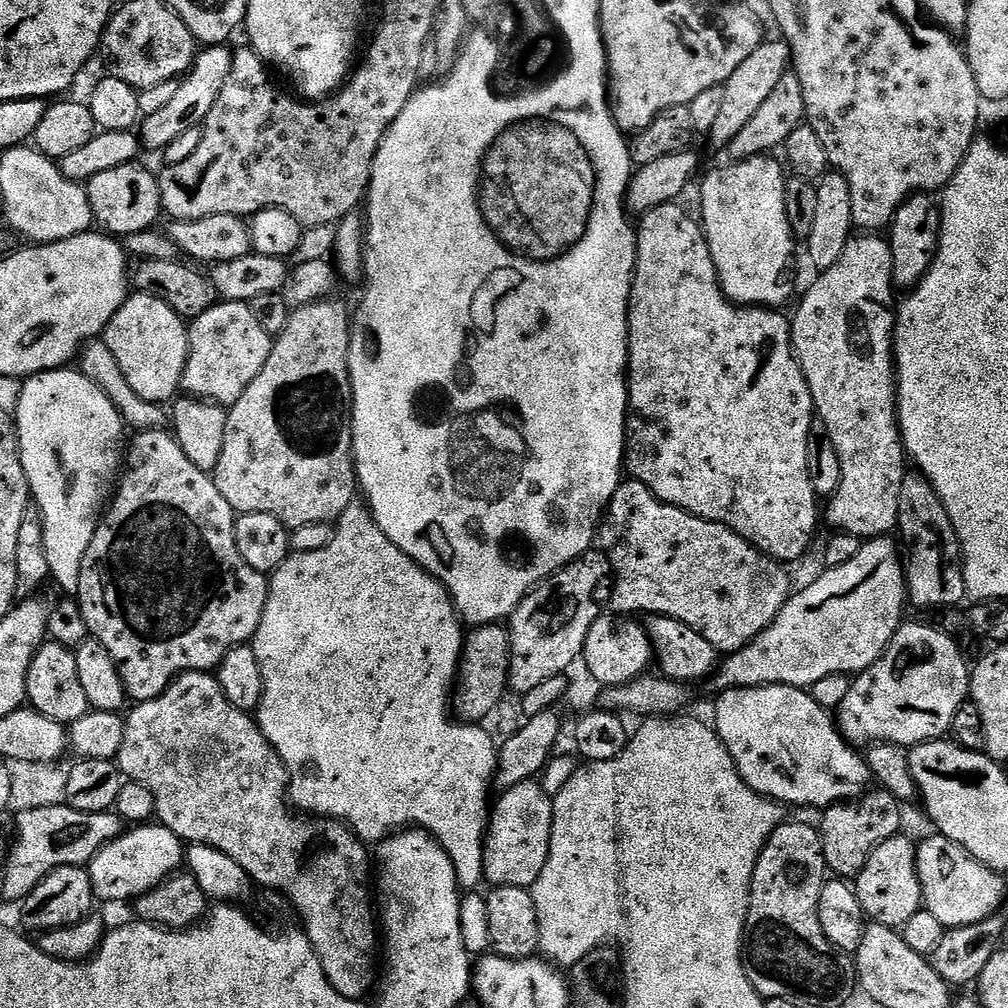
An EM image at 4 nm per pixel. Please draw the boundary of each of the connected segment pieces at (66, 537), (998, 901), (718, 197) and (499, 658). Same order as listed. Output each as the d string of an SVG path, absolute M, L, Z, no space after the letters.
M68 366L23 381L14 423L30 496L40 507L48 575L56 579L61 593L79 593L80 566L122 468L120 439L126 425L114 402L90 378Z
M931 835L916 844L916 869L924 895L923 907L938 920L942 928L970 926L1000 911L1004 904L1005 877L979 864L966 849L950 842L945 836Z
M765 154L749 160L728 162L725 168L714 169L700 188L699 219L716 267L716 279L719 280L724 295L737 306L759 306L776 310L784 306L780 304L786 303L792 292L790 285L780 284L784 280L784 271L792 260L792 240L794 241L784 198L786 172L779 159L772 159L776 158Z
M503 623L482 624L465 635L464 648L460 651L460 664L450 696L450 708L461 721L480 724L495 710L508 687L510 640Z

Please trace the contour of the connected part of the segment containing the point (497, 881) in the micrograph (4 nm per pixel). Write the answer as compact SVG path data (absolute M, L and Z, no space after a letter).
M529 782L513 788L505 788L499 793L500 801L495 801L488 817L488 830L484 837L484 878L492 886L518 886L531 889L546 866L550 854L550 834L552 833L552 796L539 788L539 783Z

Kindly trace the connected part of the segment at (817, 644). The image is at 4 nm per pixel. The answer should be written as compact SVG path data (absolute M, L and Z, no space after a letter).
M882 535L865 539L861 543L858 554L854 554L854 558L850 558L850 562L842 562L842 566L824 570L824 573L813 584L806 585L801 592L800 589L793 591L788 601L782 606L780 613L777 614L774 620L760 634L746 646L742 646L736 652L729 652L723 657L722 663L718 668L718 673L720 672L719 687L721 689L753 688L754 686L766 686L767 684L785 684L786 686L808 690L811 689L812 685L822 682L822 678L830 678L831 676L851 677L853 674L865 672L879 658L881 653L888 648L890 638L899 630L902 621L905 619L904 604L906 608L906 585L904 582L902 552L895 539L892 539L893 541L888 539L892 538L889 538L887 535Z

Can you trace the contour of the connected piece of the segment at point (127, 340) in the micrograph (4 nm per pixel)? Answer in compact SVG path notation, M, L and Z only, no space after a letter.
M129 295L112 315L102 339L110 346L126 382L130 382L138 398L164 406L177 395L176 391L181 391L188 361L188 328L184 317L170 310L166 302L158 302L153 296Z

